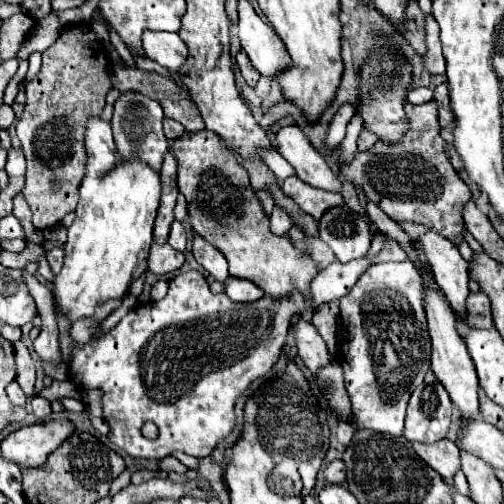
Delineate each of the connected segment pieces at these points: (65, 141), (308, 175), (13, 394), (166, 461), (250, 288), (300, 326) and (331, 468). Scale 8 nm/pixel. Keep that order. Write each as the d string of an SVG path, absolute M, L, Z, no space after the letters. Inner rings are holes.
M87 24L65 26L57 42L45 50L41 72L25 86L27 102L17 120L17 136L27 158L23 196L33 212L33 226L37 230L57 226L77 206L77 190L87 172L83 122L87 114L103 112L105 94L111 88L107 66L105 48ZM53 182L59 182L59 190L51 188Z
M285 126L275 134L277 152L295 168L297 176L323 190L341 190L339 178L321 158L321 154L311 146L307 136L297 126Z
M13 382L11 386L9 386L9 398L17 404L17 406L25 406L25 402L27 402L27 396L25 396L25 392L21 390L21 386L17 384L17 382Z
M167 456L167 458L163 458L163 460L159 462L159 470L165 470L165 472L179 472L179 474L183 474L187 468L185 468L177 458Z
M229 276L229 280L225 282L225 292L233 302L255 302L263 298L263 292L253 282L233 278L233 276Z
M299 318L293 326L293 336L295 336L295 346L297 352L301 356L301 360L305 362L305 366L315 372L319 366L323 366L325 362L331 362L333 356L327 352L327 346L323 342L323 338L319 336L319 332L315 330L315 326L303 318Z
M333 460L325 468L325 480L327 484L343 484L345 482L345 466L343 460Z

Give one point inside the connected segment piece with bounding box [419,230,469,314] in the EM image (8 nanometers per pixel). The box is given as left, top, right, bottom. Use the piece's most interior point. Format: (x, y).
(448, 266)

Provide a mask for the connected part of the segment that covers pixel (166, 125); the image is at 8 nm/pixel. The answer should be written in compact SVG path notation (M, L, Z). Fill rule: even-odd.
M165 118L165 122L163 122L163 130L165 130L169 140L177 140L177 138L181 138L187 132L179 122L173 122L169 118Z

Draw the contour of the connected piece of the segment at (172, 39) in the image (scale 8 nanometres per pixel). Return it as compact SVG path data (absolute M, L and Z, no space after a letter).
M147 32L143 34L143 48L147 56L171 72L179 72L187 60L187 46L175 32Z

